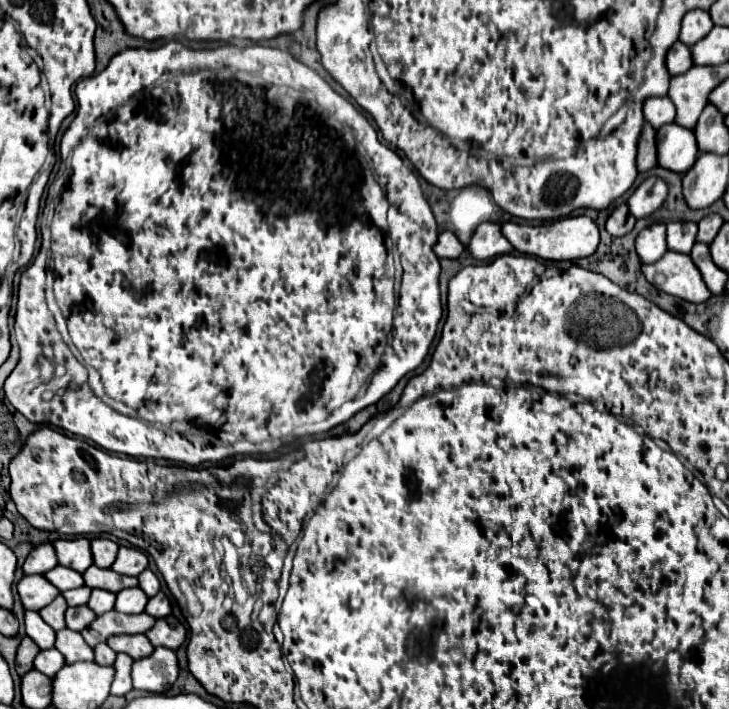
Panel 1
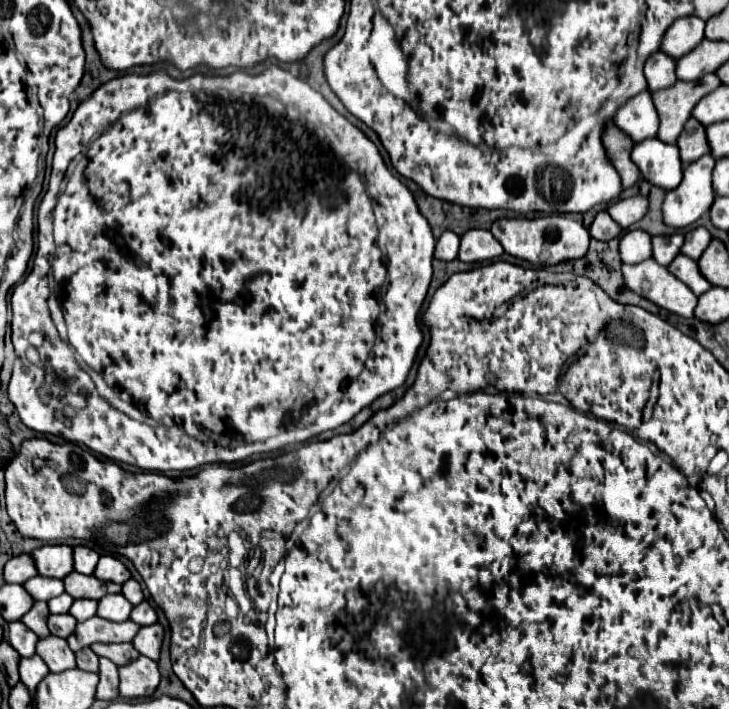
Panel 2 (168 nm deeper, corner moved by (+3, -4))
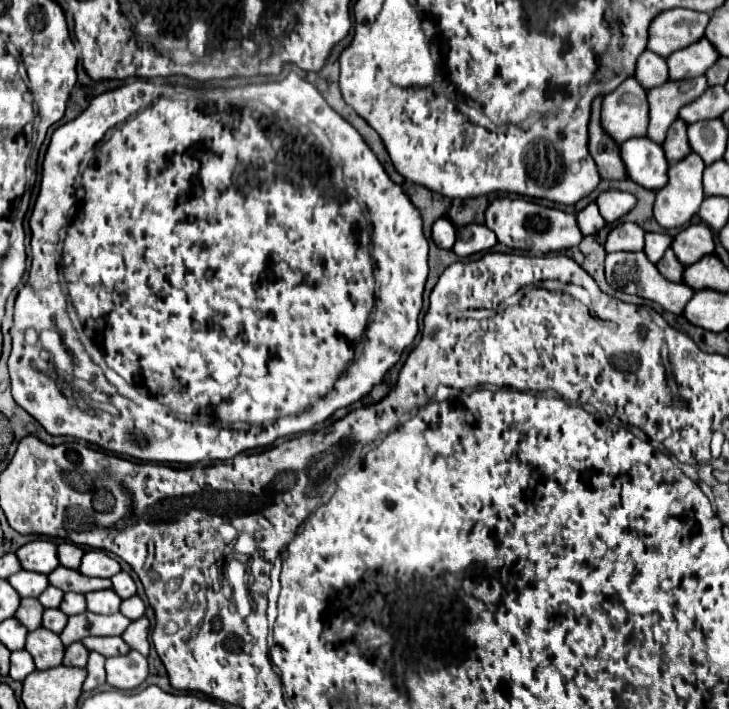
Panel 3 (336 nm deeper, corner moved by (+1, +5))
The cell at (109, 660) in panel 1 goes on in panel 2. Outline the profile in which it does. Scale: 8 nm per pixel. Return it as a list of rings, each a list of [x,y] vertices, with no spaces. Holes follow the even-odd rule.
[[[80,649],[76,653],[76,667],[82,671],[98,671],[98,655],[92,649]]]

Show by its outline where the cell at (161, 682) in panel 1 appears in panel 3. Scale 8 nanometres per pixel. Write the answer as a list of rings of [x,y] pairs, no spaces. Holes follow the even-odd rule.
[[[132,650],[126,656],[106,658],[106,682],[118,690],[138,688],[148,678],[148,660]]]

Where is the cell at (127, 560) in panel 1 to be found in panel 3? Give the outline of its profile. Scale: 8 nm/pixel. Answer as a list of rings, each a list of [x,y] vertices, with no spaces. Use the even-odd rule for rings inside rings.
[[[88,550],[82,558],[82,564],[78,568],[86,576],[100,576],[100,578],[112,578],[120,572],[120,564],[108,556],[104,550]]]

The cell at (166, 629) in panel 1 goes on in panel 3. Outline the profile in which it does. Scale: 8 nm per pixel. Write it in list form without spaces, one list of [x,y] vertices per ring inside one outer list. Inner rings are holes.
[[[146,616],[134,620],[126,628],[126,632],[122,634],[122,638],[128,642],[128,646],[132,650],[138,650],[140,654],[148,656],[148,652],[150,652],[150,620]]]

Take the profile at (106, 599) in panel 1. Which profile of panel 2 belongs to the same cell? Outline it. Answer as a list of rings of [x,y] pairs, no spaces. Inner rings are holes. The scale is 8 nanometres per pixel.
[[[76,599],[70,607],[70,615],[76,619],[76,621],[86,621],[90,617],[96,615],[96,609],[98,609],[98,601],[90,601],[90,599]]]

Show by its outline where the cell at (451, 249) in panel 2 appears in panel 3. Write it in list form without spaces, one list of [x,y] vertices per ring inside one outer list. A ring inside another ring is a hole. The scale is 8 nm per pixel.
[[[446,218],[436,220],[432,226],[432,240],[436,242],[436,246],[450,250],[456,242],[456,226]]]

